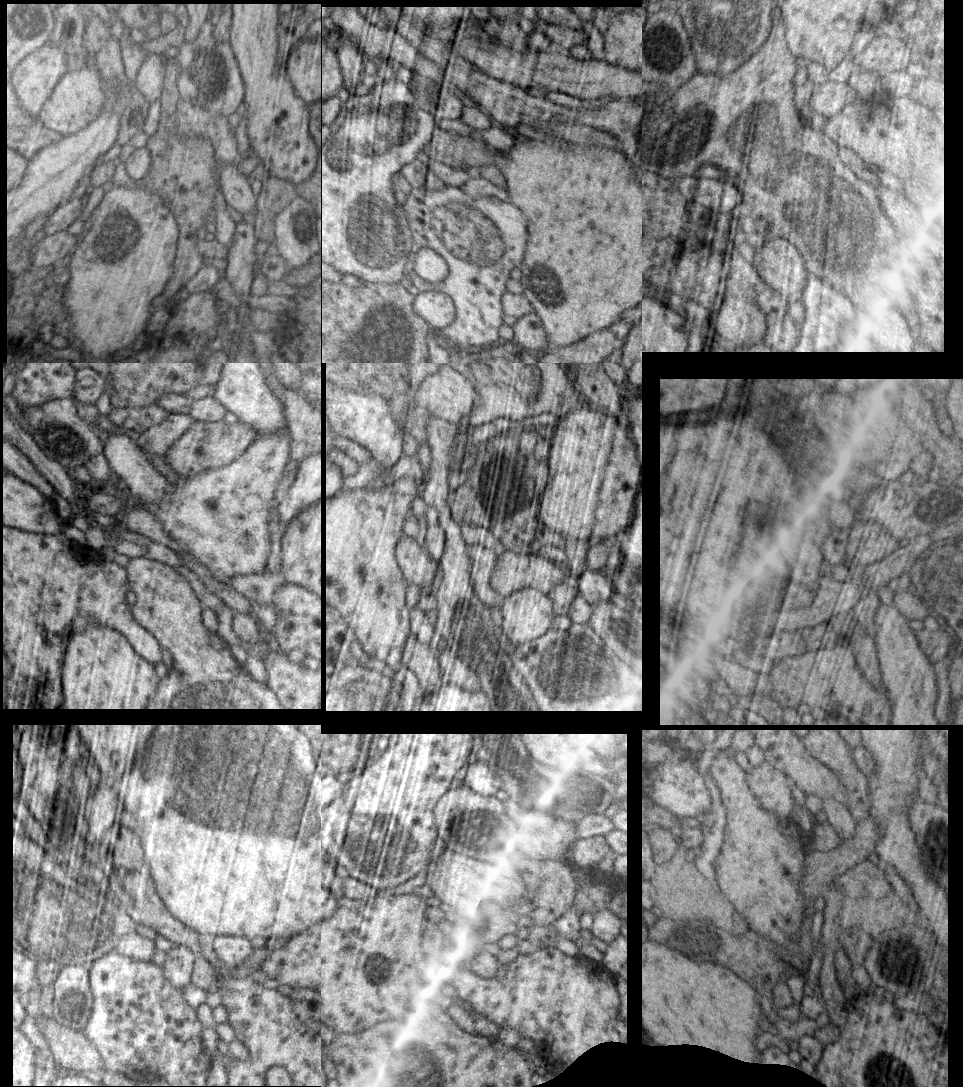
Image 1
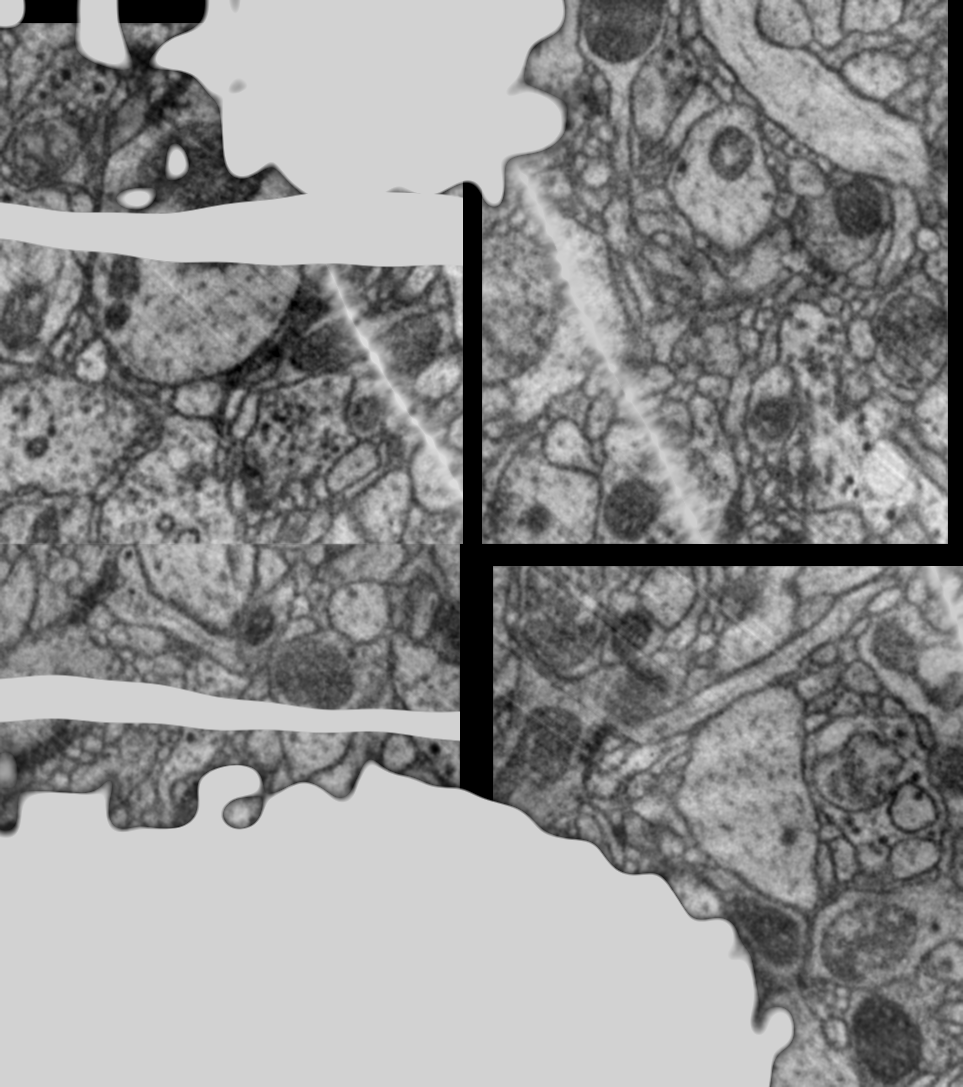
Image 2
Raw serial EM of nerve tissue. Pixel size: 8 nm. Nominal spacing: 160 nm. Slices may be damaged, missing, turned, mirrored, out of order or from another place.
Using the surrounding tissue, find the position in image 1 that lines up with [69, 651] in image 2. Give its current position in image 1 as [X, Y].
[830, 662]

